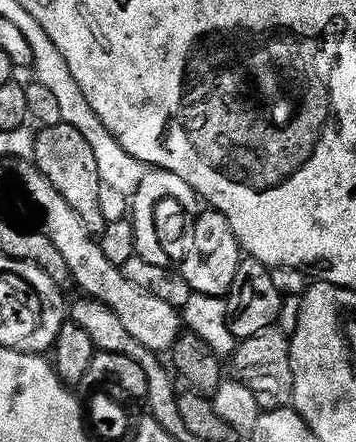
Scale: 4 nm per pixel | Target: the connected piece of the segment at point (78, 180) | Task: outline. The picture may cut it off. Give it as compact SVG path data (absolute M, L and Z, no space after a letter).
M66 122L57 127L45 127L36 136L34 156L36 168L66 197L70 206L79 212L85 223L95 225L105 222L100 208L100 188L102 180L99 177L98 160L94 157L94 149L84 138L80 129L72 128Z

